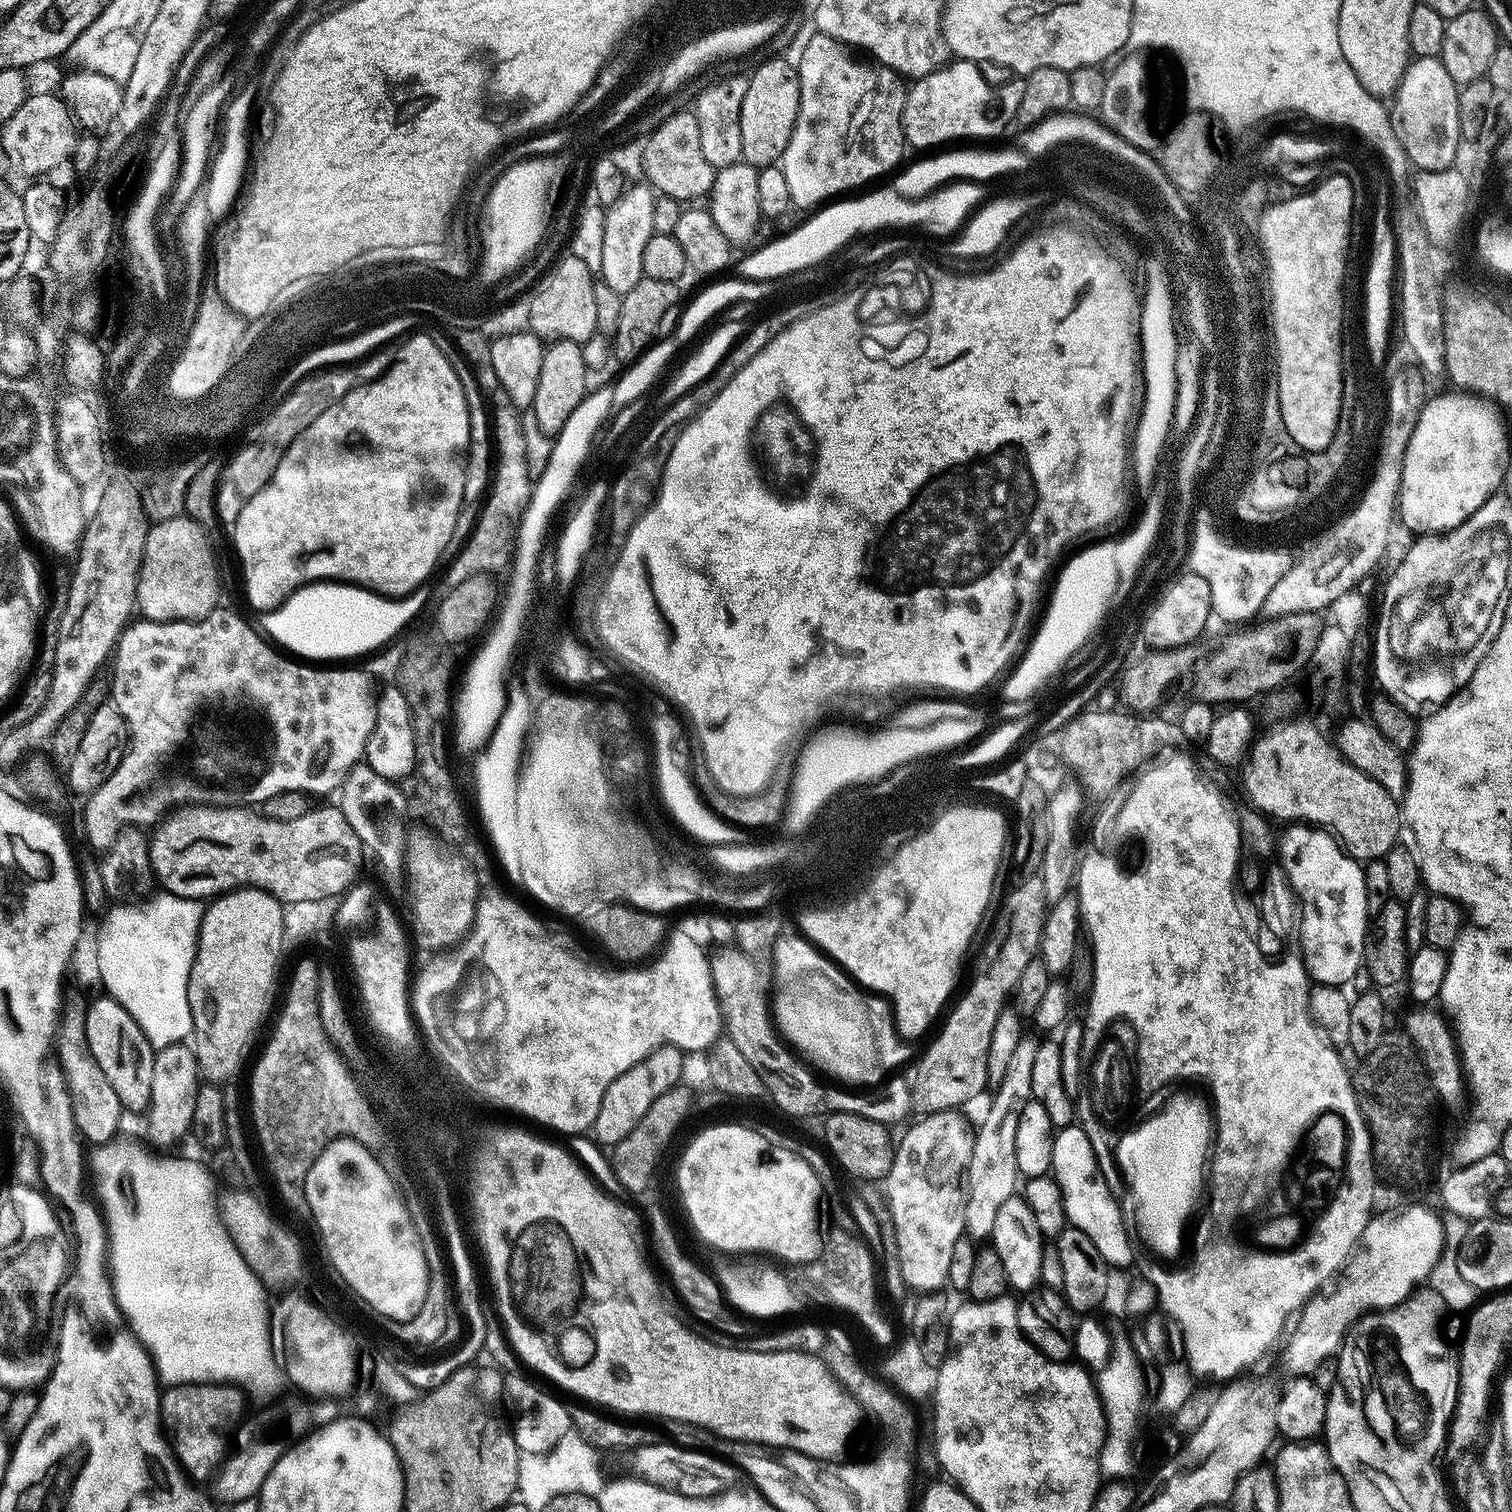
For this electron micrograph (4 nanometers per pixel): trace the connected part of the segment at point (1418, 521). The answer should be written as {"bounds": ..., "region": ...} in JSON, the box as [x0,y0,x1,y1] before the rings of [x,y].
{"bounds":[1398,390,1510,534],"region":[[[1468,390],[1451,391],[1446,393],[1445,396],[1438,396],[1434,400],[1433,398],[1429,399],[1419,411],[1420,417],[1417,420],[1417,426],[1408,436],[1410,437],[1408,440],[1408,461],[1398,471],[1400,479],[1399,519],[1404,519],[1404,524],[1408,528],[1421,528],[1419,531],[1424,534],[1449,532],[1451,528],[1458,526],[1466,518],[1470,518],[1470,514],[1474,514],[1474,510],[1478,510],[1478,506],[1482,506],[1491,496],[1497,495],[1498,489],[1504,483],[1504,472],[1510,463],[1510,457],[1508,457],[1508,428],[1504,425],[1503,418],[1500,417],[1499,410],[1501,411],[1501,409],[1491,399],[1480,394],[1473,394]]]}

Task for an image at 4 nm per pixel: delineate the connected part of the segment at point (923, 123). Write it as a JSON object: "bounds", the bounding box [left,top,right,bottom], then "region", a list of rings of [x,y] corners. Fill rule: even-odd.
{"bounds":[904,59,1022,148],"region":[[[957,59],[956,64],[937,67],[928,76],[919,77],[916,84],[907,89],[904,97],[904,138],[916,148],[932,148],[947,140],[968,140],[971,136],[996,136],[1015,117],[1018,102],[1022,102],[1022,87],[1008,84],[1000,92],[1000,100],[994,89],[988,85],[986,77],[980,73],[979,63]]]}

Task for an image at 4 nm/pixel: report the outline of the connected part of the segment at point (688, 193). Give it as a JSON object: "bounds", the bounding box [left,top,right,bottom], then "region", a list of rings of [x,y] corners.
{"bounds":[642,110,717,202],"region":[[[681,110],[666,117],[658,130],[651,132],[643,141],[642,147],[644,176],[659,195],[669,196],[679,202],[696,202],[699,196],[707,197],[711,193],[717,169],[712,168],[702,155],[702,138],[698,138],[695,111]]]}

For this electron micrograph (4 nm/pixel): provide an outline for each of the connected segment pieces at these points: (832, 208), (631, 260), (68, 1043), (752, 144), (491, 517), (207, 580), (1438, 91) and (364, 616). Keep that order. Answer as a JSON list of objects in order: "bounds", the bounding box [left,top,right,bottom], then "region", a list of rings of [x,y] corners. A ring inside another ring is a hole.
[{"bounds":[739,194,882,282],"region":[[[868,194],[860,201],[836,203],[840,202],[832,202],[821,207],[819,211],[812,214],[817,216],[810,217],[801,228],[794,229],[789,236],[780,236],[777,240],[770,241],[765,248],[750,253],[740,264],[739,275],[745,280],[763,282],[763,280],[776,280],[779,276],[788,276],[791,272],[800,272],[803,268],[811,269],[817,257],[824,256],[824,253],[831,248],[836,248],[848,232],[856,232],[856,228],[875,226],[882,218],[882,207],[875,194]]]},{"bounds":[599,187,654,294],"region":[[[629,187],[621,199],[607,209],[605,218],[605,237],[602,243],[602,264],[599,275],[602,283],[621,294],[634,290],[634,286],[644,276],[642,270],[642,250],[654,234],[652,222],[654,196],[651,191]]]},{"bounds":[54,1024,122,1146],"region":[[[58,1024],[54,1056],[60,1059],[59,1071],[62,1073],[62,1083],[72,1100],[72,1117],[77,1133],[97,1146],[106,1144],[117,1135],[116,1127],[120,1124],[122,1109],[118,1094],[114,1094],[114,1086],[106,1082],[106,1074],[102,1074],[98,1062],[94,1062],[90,1054],[84,1024]]]},{"bounds":[742,60,800,170],"region":[[[768,60],[756,68],[753,76],[747,77],[746,98],[742,98],[742,150],[743,163],[751,164],[759,170],[781,159],[792,137],[792,131],[798,118],[800,101],[800,77],[797,69],[784,60]]]},{"bounds":[448,387,533,589],"region":[[[493,387],[492,416],[496,419],[494,428],[494,471],[490,476],[490,487],[479,505],[478,515],[472,525],[470,535],[463,541],[464,549],[456,556],[452,569],[448,572],[449,589],[458,586],[466,578],[479,574],[495,572],[498,568],[507,569],[514,554],[514,541],[524,516],[524,510],[532,498],[533,477],[528,477],[524,452],[520,447],[524,444],[524,434],[519,428],[520,420],[517,411],[512,407],[509,398],[499,388]]]},{"bounds":[136,514,220,624],"region":[[[187,514],[168,521],[158,521],[149,527],[144,561],[140,564],[140,581],[136,583],[136,602],[143,619],[155,620],[158,624],[168,624],[172,620],[204,620],[214,611],[216,599],[220,596],[220,576],[216,573],[216,556],[212,553],[212,544],[208,538],[209,533]],[[166,564],[180,564],[180,574],[178,566],[174,566],[174,572],[168,572]]]},{"bounds":[1394,56,1461,171],"region":[[[1434,56],[1413,59],[1394,93],[1395,100],[1394,116],[1398,121],[1403,155],[1422,171],[1451,169],[1461,155],[1460,88],[1454,78],[1450,78],[1442,61]]]},{"bounds":[261,582,430,662],"region":[[[317,582],[297,589],[279,608],[265,613],[261,629],[279,647],[310,662],[336,662],[338,658],[352,658],[366,654],[394,637],[426,604],[430,592],[427,585],[420,585],[405,597],[383,597],[371,589],[347,582]]]}]

